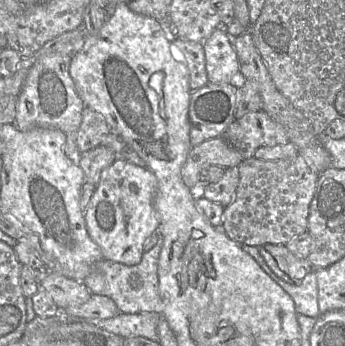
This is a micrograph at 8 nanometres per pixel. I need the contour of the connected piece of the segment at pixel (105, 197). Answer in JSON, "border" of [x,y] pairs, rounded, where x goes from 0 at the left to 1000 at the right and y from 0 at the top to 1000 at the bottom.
{"border":[[[339,457],[293,500],[290,523],[243,613],[261,688],[290,714],[299,746],[368,769],[409,757],[417,702],[464,659],[446,601],[455,514],[426,483]]]}

